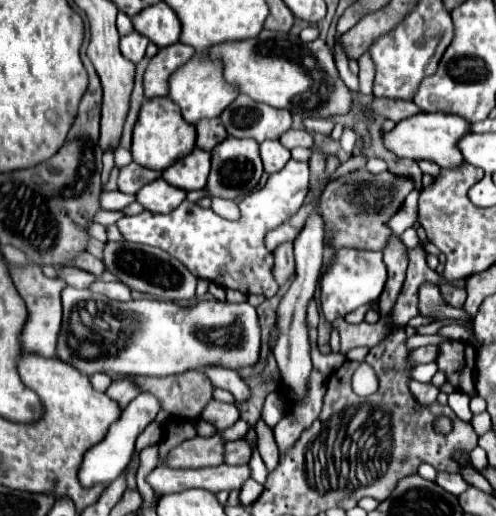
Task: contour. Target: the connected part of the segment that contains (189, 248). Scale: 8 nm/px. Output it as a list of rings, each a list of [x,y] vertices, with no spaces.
[[[291,159],[279,173],[273,173],[269,177],[265,187],[249,193],[247,197],[243,197],[243,201],[239,201],[241,219],[235,223],[219,217],[213,209],[203,209],[185,199],[167,215],[153,215],[143,211],[139,215],[119,219],[117,227],[123,239],[159,247],[171,253],[175,259],[183,261],[183,265],[187,265],[191,273],[197,273],[197,277],[209,279],[219,287],[237,289],[245,295],[261,293],[265,297],[273,297],[279,285],[271,275],[273,255],[265,249],[263,237],[267,229],[275,229],[275,225],[281,225],[303,205],[307,195],[307,177],[307,163]]]

